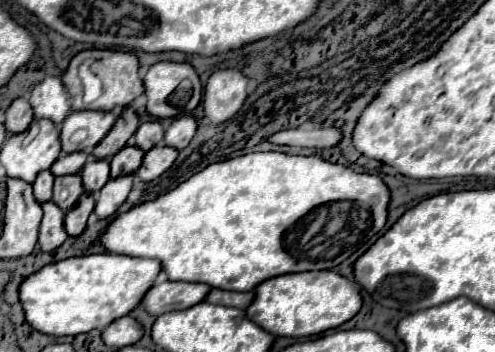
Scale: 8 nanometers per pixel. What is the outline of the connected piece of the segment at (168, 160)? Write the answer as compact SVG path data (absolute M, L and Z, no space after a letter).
M162 146L152 148L150 152L144 154L144 162L142 162L142 168L138 170L138 178L142 182L156 180L174 164L176 158L178 158L178 150L174 148L162 148Z

